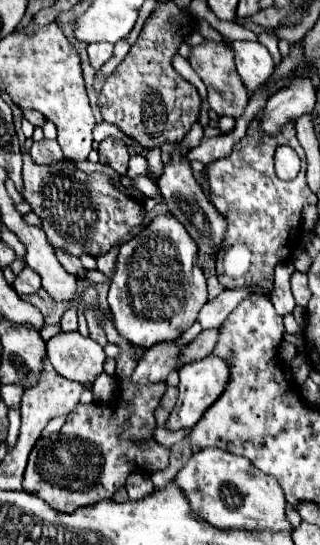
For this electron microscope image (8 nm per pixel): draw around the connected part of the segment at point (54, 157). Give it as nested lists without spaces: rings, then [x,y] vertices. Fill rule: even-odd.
[[[44,138],[40,142],[34,142],[32,148],[30,148],[30,156],[40,166],[56,166],[64,158],[58,142],[56,140],[48,140],[48,138]]]

